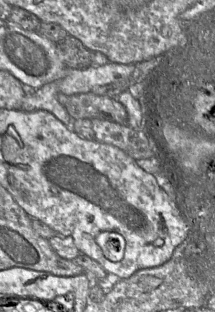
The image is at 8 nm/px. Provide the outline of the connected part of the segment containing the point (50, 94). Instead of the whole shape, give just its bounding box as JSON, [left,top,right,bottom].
[21,80,72,126]

